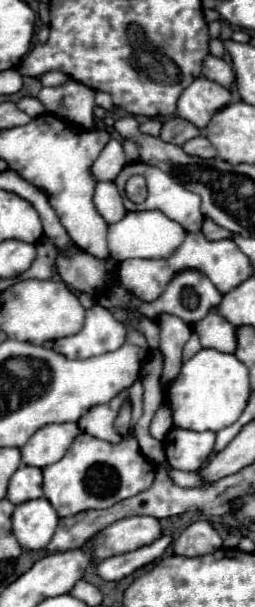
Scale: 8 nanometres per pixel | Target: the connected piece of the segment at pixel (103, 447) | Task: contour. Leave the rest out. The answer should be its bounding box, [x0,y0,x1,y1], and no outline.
[43,432,155,518]

